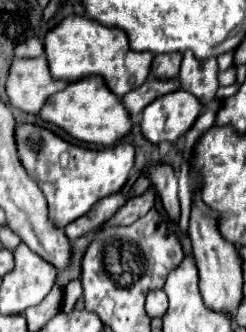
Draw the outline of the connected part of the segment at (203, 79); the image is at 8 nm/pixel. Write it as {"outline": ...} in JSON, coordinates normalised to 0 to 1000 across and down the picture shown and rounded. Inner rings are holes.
{"outline":[[[752,157],[736,217],[728,217],[736,265],[793,283],[825,313],[841,313],[874,295],[874,277],[890,265],[882,217],[890,205],[874,175],[801,181],[785,157]]]}

